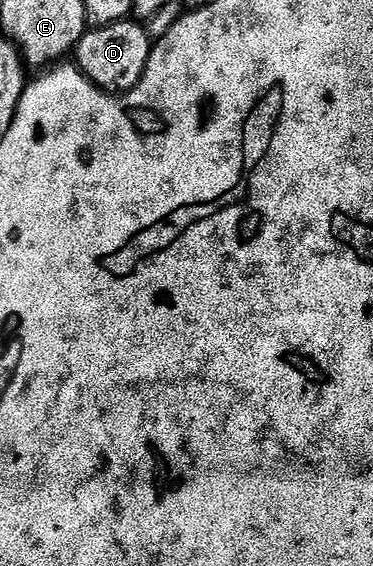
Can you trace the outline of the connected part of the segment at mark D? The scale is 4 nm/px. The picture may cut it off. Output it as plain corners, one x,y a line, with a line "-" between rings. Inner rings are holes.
126,17
105,26
94,26
86,30
75,48
75,66
86,77
110,93
124,93
141,80
151,50
151,35
140,22

